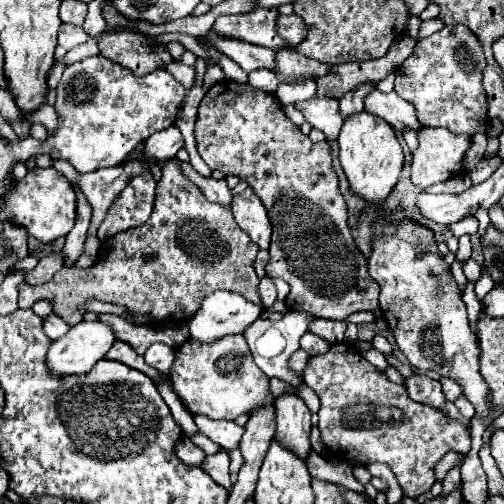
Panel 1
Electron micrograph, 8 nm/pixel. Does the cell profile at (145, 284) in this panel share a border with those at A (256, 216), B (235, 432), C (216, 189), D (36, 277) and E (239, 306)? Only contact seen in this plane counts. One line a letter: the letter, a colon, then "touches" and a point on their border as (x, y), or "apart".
A: touches (243, 229)
B: apart
C: touches (200, 189)
D: touches (45, 281)
E: touches (227, 290)

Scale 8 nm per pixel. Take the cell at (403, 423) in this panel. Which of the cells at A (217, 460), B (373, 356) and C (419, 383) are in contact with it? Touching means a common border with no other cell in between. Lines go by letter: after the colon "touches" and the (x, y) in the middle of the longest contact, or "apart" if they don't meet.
A: apart
B: touches (370, 363)
C: touches (420, 402)

